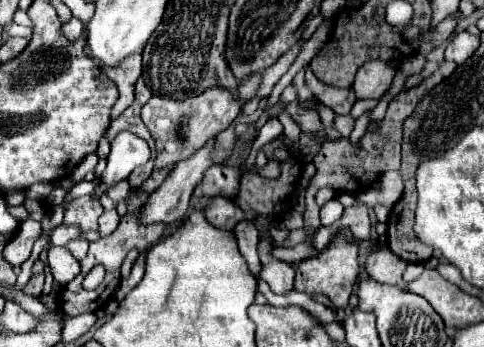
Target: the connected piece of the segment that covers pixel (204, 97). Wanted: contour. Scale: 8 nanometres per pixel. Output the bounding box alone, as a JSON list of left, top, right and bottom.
[142,74,260,170]

